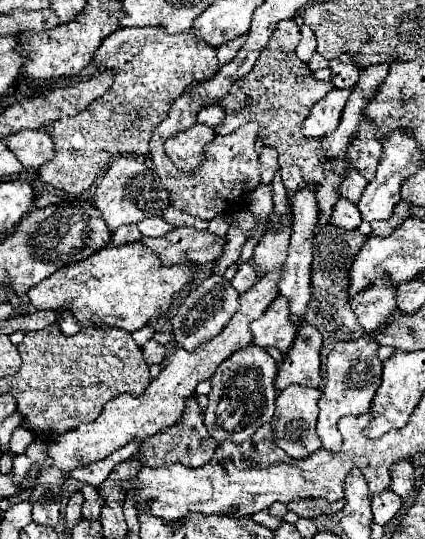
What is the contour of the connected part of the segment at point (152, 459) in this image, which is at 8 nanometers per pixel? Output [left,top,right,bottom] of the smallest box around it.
[136,397,220,467]

